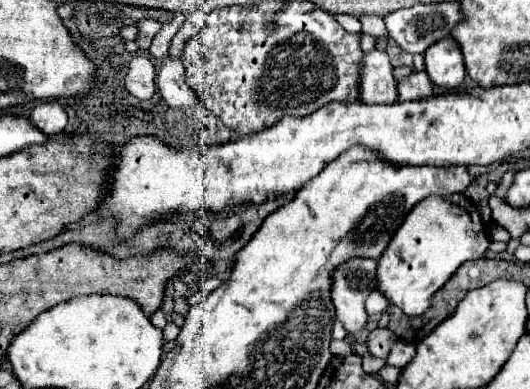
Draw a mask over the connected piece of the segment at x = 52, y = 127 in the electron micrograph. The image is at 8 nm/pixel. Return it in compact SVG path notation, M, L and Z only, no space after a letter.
M42 102L32 110L30 120L46 136L52 136L52 134L64 132L68 116L66 116L66 110L62 108L62 104L58 104L58 102Z

